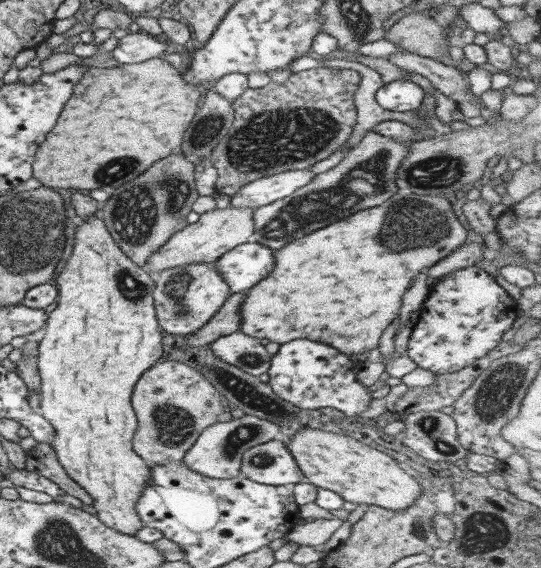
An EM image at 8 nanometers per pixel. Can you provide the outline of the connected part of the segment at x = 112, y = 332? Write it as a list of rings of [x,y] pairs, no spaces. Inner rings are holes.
[[[100,212],[92,215],[90,219],[86,219],[82,225],[76,229],[76,238],[74,239],[74,249],[72,255],[68,258],[68,262],[64,267],[64,271],[60,273],[57,278],[56,286],[60,287],[57,298],[58,305],[49,313],[44,326],[44,338],[38,344],[37,350],[39,355],[37,357],[37,367],[41,380],[41,387],[39,388],[40,406],[39,414],[54,427],[54,439],[50,445],[58,457],[58,463],[62,465],[62,469],[69,476],[78,483],[84,491],[94,499],[94,504],[91,504],[96,510],[96,516],[108,527],[113,528],[116,532],[122,534],[135,535],[141,528],[145,527],[143,520],[137,513],[136,503],[142,497],[142,493],[146,489],[146,483],[151,476],[150,465],[146,463],[133,450],[133,439],[138,428],[138,420],[136,413],[131,405],[131,396],[140,377],[152,365],[160,361],[163,356],[164,332],[159,328],[155,302],[153,299],[153,290],[155,282],[152,281],[149,273],[142,267],[139,267],[133,260],[128,258],[127,254],[122,252],[122,249],[116,244],[110,232],[106,228],[104,218]]]

